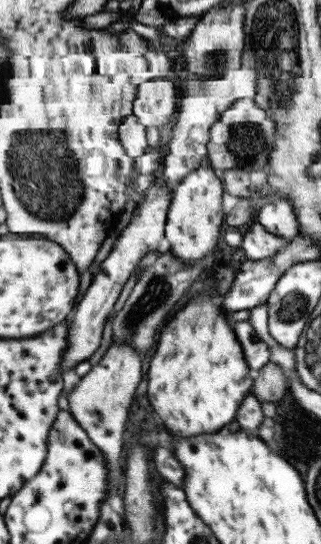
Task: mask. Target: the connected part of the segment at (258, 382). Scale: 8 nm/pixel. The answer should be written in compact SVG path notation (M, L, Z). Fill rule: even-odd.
M268 361L262 368L252 375L253 386L249 394L254 394L258 402L274 403L279 401L288 391L287 378L283 375L283 368L275 362Z

